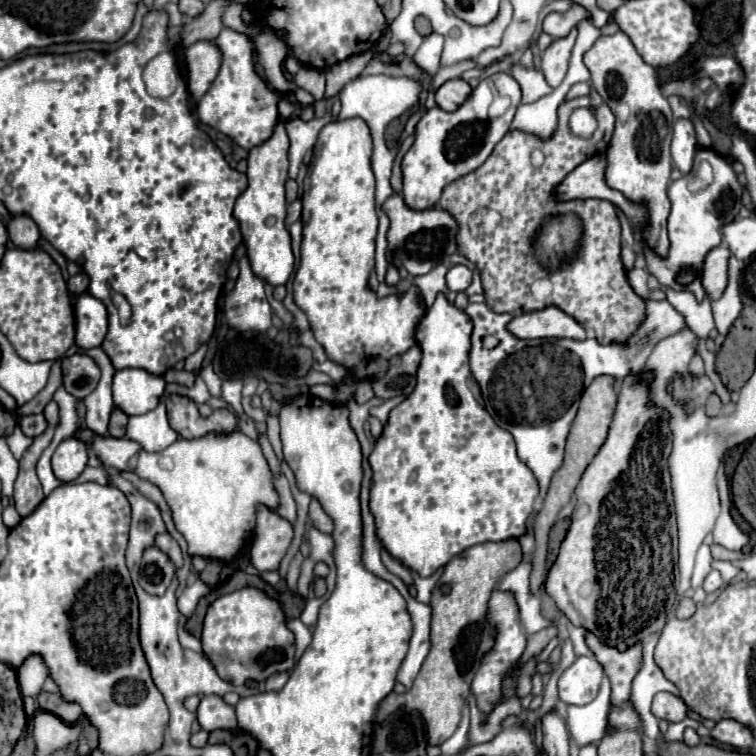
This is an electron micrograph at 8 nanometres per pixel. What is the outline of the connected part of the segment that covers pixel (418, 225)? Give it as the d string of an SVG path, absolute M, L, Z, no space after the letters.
M392 195L382 205L384 213L390 219L388 231L388 263L404 267L410 275L424 275L446 257L456 253L456 231L458 225L450 213L440 207L416 211L404 203L402 195Z

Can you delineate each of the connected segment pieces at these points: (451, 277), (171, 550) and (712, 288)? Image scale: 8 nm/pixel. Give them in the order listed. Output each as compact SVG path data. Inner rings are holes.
M454 265L448 269L448 275L446 275L446 281L448 281L448 289L450 291L466 291L470 281L472 281L472 271L464 265Z
M164 533L164 537L156 537L156 547L160 547L178 569L182 567L182 551L180 551L178 543L168 533Z
M726 245L712 249L704 261L702 283L710 299L720 299L728 285L728 257L730 251Z

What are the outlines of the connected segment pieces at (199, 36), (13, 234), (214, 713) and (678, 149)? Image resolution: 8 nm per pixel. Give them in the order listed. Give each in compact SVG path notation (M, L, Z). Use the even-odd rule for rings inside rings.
M212 1L212 3L206 5L206 11L200 17L186 23L182 27L182 45L188 47L188 45L192 45L196 41L216 39L218 33L220 33L220 27L222 27L220 15L224 11L224 5L226 5L224 1Z
M28 215L12 217L8 221L8 233L10 233L10 241L22 249L34 249L40 239L40 231Z
M220 695L202 697L196 715L198 715L198 721L200 721L202 729L206 729L206 731L234 729L238 725L234 707L228 705Z
M676 119L670 151L672 151L674 165L682 173L688 173L692 169L692 157L696 153L696 147L698 147L698 143L696 143L696 133L694 133L692 121L690 119Z

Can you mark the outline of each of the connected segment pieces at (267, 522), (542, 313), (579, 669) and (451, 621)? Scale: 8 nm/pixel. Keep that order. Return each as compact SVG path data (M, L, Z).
M266 505L256 507L256 531L250 549L250 559L258 571L278 569L280 559L290 547L292 525Z
M546 307L532 313L522 313L508 323L508 331L520 339L542 339L542 337L562 337L562 339L586 339L586 329L568 313L558 307Z
M578 657L558 681L560 701L568 705L590 703L600 689L602 675L604 671L594 657Z
M516 539L474 545L444 567L444 573L432 591L432 647L414 685L404 695L406 705L422 713L430 745L442 745L460 723L462 707L470 695L470 683L480 667L482 655L494 641L494 633L484 619L490 593L508 571L520 565L520 561L522 549Z

